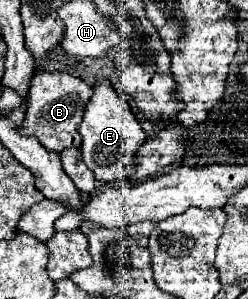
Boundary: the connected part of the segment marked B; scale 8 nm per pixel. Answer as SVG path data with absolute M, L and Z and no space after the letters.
M40 72L32 78L28 90L28 108L24 124L18 128L24 136L34 136L46 150L62 152L72 146L80 146L78 124L82 122L84 108L92 96L92 86L72 76L70 72Z

